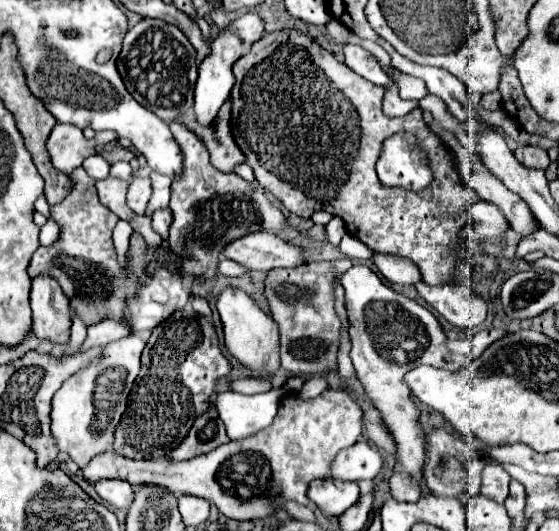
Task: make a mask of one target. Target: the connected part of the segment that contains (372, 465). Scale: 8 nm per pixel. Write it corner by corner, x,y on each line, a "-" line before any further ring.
359,440
351,448
345,448
331,462
331,478
343,482
373,480
383,466
381,452
367,440

